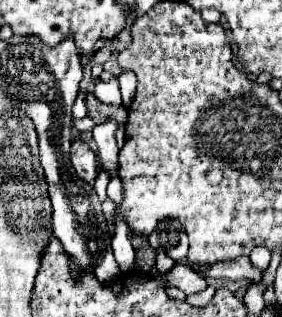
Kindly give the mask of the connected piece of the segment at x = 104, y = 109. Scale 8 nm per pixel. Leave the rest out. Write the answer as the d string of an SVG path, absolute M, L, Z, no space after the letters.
M87 94L87 116L99 124L101 120L107 120L107 116L115 116L119 110L113 108L111 104L103 104L99 102L93 94Z

